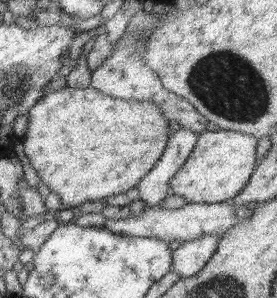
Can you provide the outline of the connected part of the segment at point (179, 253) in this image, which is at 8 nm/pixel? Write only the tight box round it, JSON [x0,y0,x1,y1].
[172,234,220,281]

